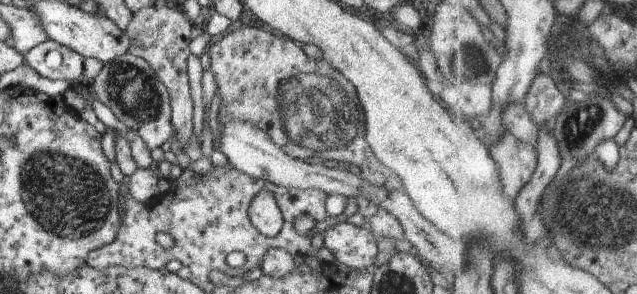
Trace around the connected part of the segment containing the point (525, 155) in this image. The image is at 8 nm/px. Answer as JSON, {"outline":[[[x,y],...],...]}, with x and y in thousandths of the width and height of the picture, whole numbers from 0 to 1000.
{"outline":[[[791,449],[788,476],[768,507],[788,592],[791,660],[804,680],[835,612],[845,565],[843,497],[810,469],[804,449]]]}

